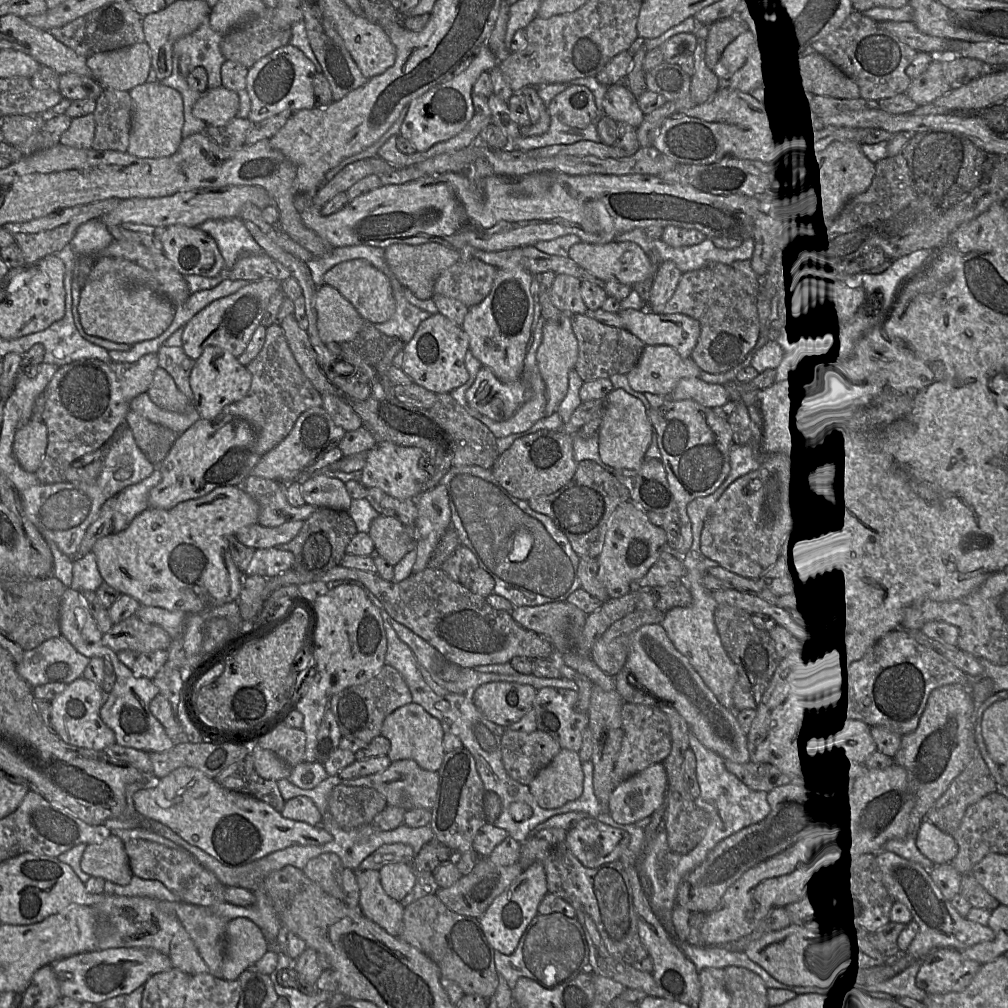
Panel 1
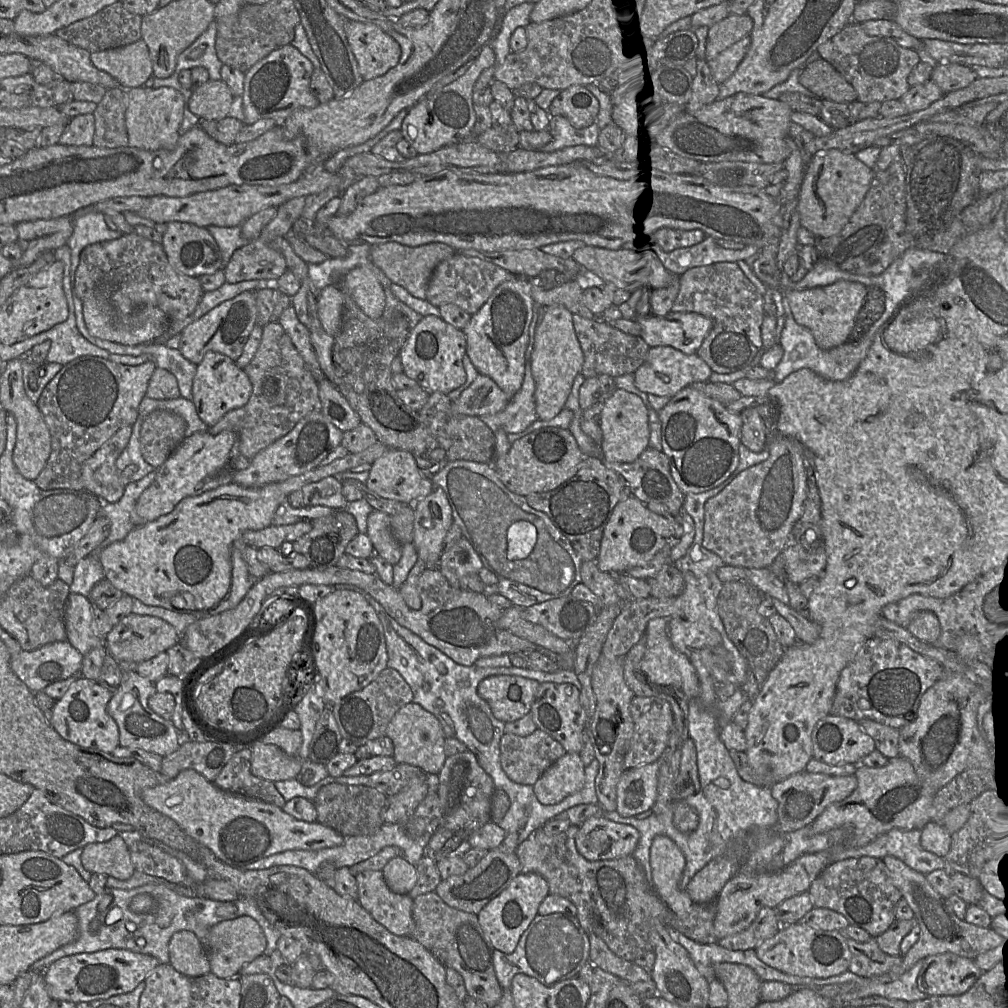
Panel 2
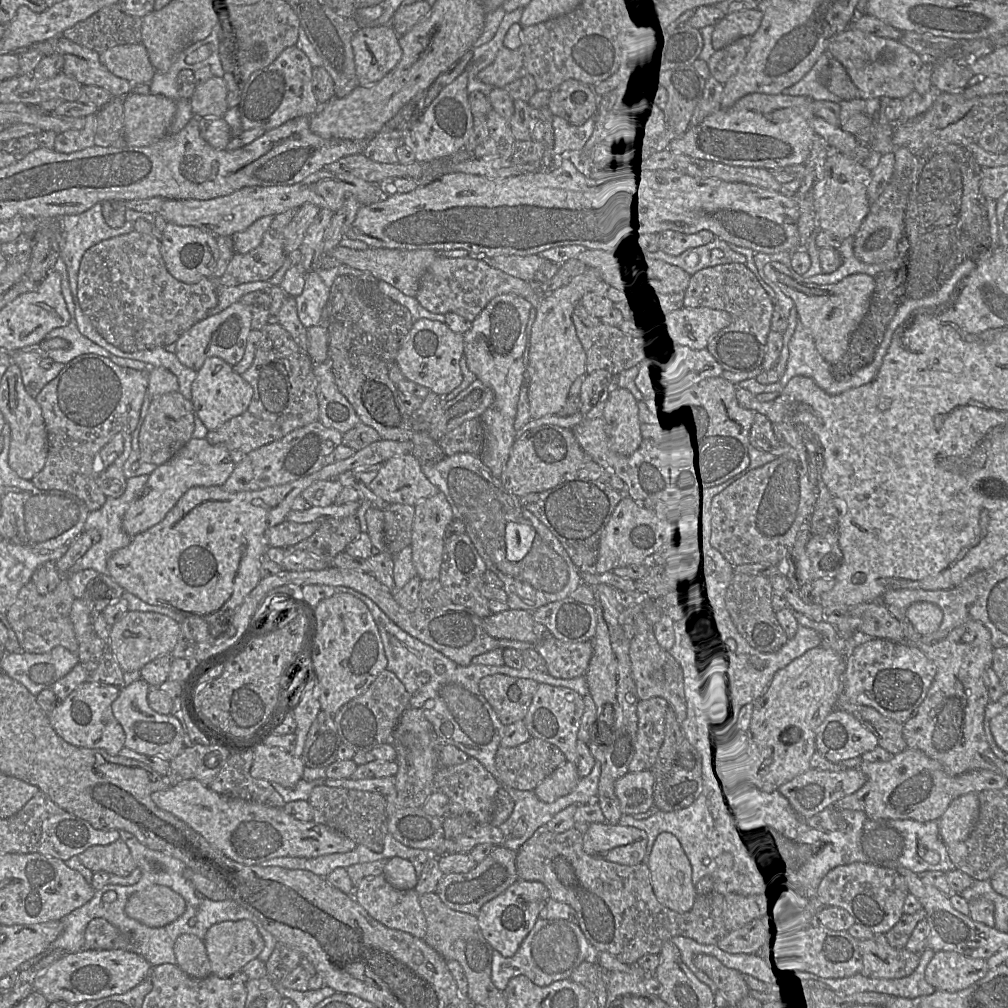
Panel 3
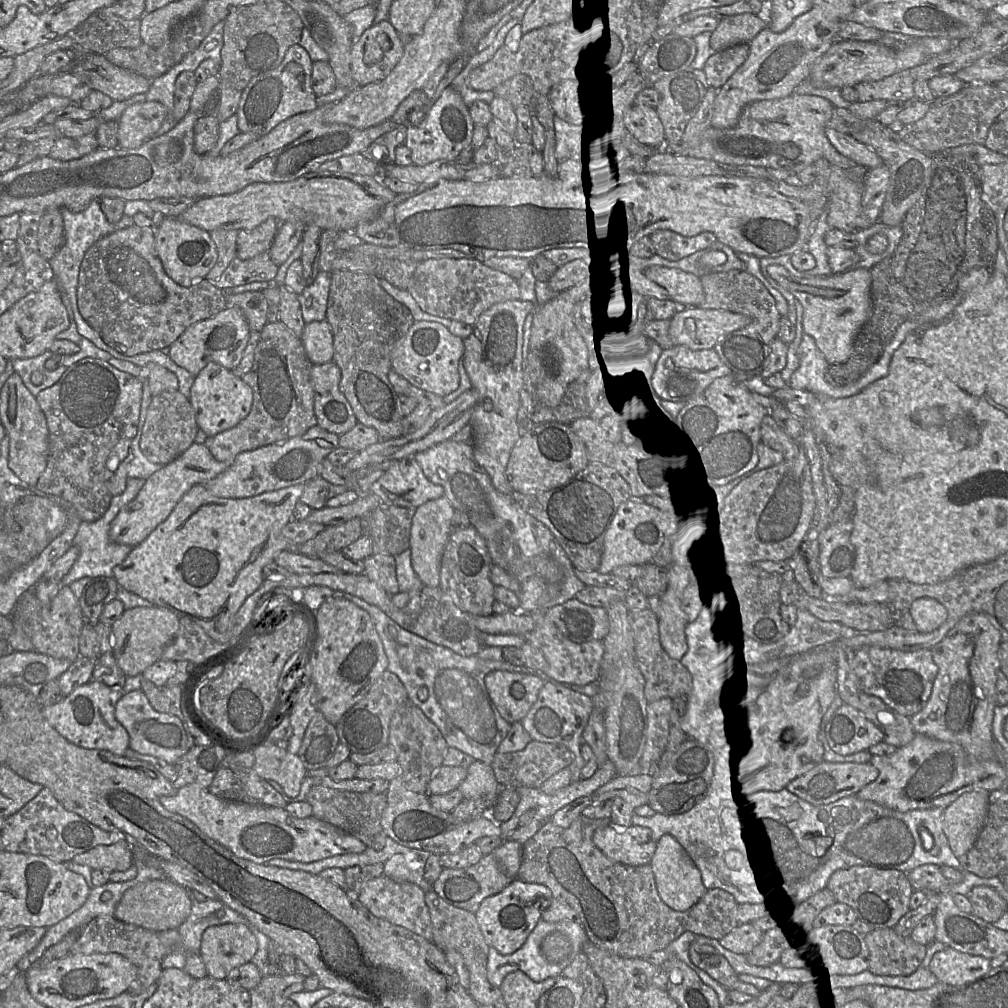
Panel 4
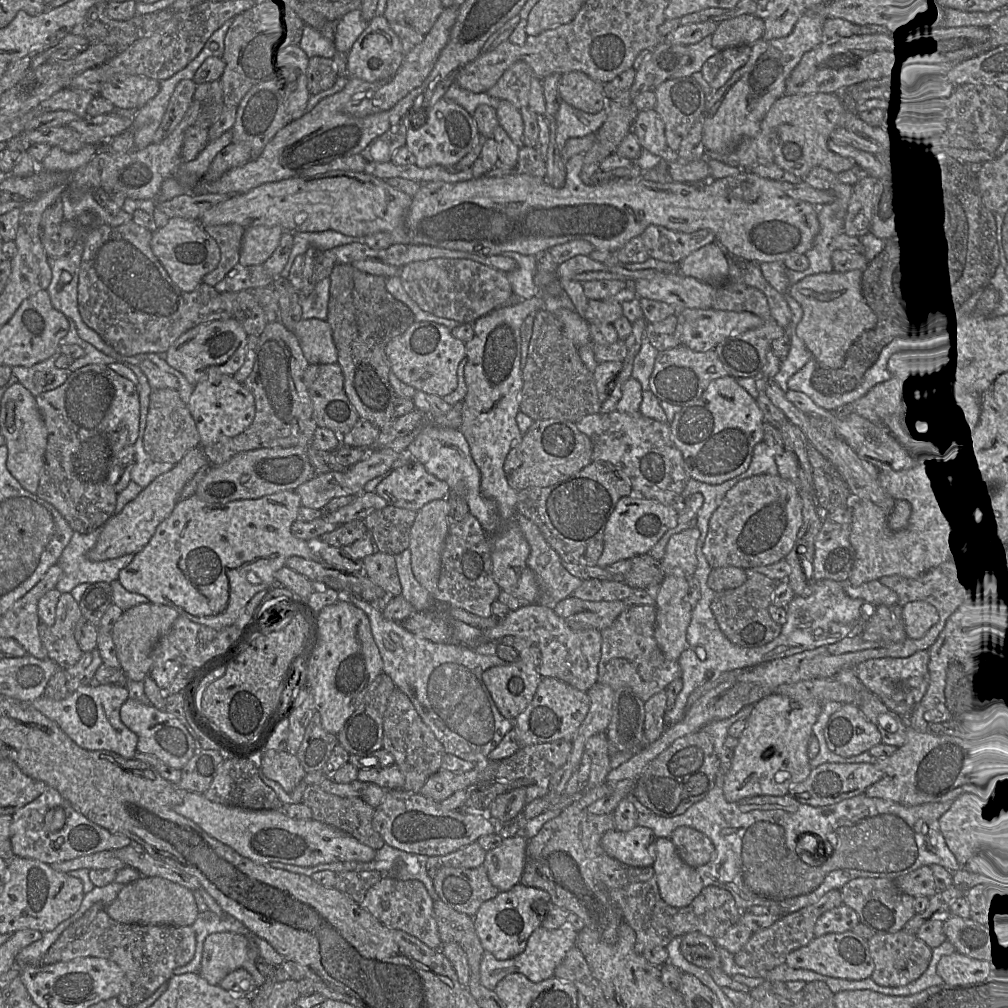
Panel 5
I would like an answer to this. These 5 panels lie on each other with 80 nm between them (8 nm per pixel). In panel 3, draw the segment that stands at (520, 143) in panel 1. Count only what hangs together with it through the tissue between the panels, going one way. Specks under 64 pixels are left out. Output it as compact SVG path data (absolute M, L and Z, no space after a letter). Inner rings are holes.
M595 115L580 126L572 125L562 117L553 116L554 158L579 155L593 135L595 124Z

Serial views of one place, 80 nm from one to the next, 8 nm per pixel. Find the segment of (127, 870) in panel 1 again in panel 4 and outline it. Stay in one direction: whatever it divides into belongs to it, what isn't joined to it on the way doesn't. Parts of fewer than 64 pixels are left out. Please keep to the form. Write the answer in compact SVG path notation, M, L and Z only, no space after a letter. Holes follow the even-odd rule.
M123 840L111 845L96 846L76 855L72 861L87 865L93 870L126 871L134 864L134 856L131 845Z

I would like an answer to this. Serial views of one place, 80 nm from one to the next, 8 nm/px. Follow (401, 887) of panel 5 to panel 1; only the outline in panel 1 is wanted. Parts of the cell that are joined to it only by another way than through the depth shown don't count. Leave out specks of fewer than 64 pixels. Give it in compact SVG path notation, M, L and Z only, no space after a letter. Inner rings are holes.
M379 870L355 871L360 890L360 911L387 933L398 937L402 929L405 907L385 893Z

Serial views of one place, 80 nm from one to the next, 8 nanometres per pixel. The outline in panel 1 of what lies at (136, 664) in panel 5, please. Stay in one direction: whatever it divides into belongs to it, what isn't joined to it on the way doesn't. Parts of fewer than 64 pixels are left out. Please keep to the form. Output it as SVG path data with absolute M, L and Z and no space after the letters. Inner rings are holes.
M135 615L113 625L102 635L103 645L114 652L129 650L137 655L167 650L171 641L172 638L161 626L145 623Z

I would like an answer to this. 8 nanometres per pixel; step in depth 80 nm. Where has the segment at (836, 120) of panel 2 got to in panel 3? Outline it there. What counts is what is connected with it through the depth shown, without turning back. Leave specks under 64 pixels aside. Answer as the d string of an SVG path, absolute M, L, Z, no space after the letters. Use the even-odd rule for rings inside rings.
M880 99L841 101L839 127L843 131L856 136L873 124L871 117L878 110L880 104Z

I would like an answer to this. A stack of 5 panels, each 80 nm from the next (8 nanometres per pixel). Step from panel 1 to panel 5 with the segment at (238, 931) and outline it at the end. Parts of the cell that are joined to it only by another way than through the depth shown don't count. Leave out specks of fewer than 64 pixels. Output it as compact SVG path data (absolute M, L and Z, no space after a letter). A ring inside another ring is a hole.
M213 933L206 937L199 975L218 985L229 973L241 968L247 959L250 941L241 934Z

